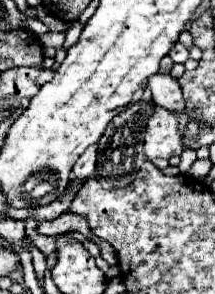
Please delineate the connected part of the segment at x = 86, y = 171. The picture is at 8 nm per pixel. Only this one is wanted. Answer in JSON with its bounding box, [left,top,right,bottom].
[73,145,97,179]

